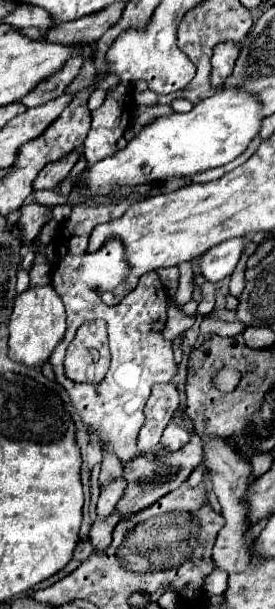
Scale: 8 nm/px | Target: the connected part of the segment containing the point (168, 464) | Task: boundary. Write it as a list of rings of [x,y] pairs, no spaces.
[[[192,434],[190,442],[182,450],[178,450],[178,452],[166,454],[162,458],[152,458],[152,456],[136,458],[134,462],[124,466],[124,478],[126,478],[128,484],[124,488],[122,498],[116,504],[116,512],[120,514],[122,520],[132,516],[132,514],[142,512],[144,508],[148,508],[154,502],[158,502],[158,498],[166,496],[172,490],[176,490],[190,476],[190,472],[196,466],[200,466],[200,462],[202,462],[202,440],[200,440],[198,434]]]

